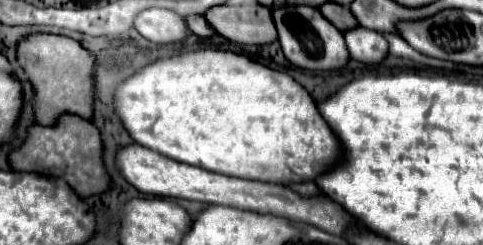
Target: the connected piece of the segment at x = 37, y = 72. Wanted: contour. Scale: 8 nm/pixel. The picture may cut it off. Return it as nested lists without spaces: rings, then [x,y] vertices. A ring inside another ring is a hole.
[[[29,35],[17,45],[17,63],[23,67],[29,77],[35,97],[35,121],[39,125],[53,125],[61,113],[73,113],[83,119],[91,119],[93,115],[93,57],[85,51],[75,39],[61,35]]]

